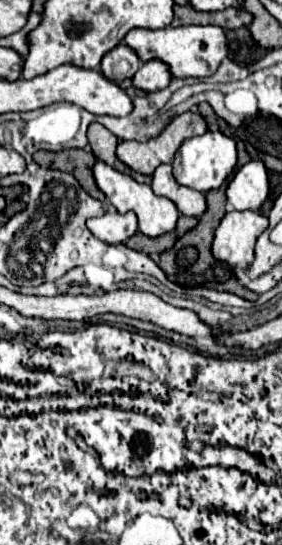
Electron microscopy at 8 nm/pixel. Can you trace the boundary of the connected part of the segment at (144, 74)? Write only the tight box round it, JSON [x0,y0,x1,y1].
[133,59,173,93]

